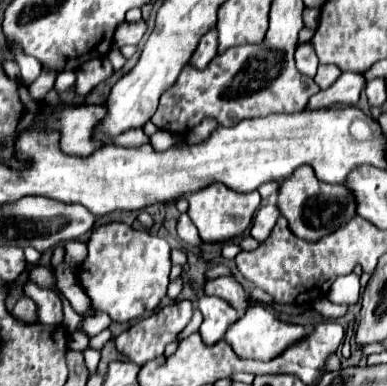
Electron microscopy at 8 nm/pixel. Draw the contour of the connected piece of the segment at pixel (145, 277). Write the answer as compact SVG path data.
M110 223L92 231L88 257L78 273L94 307L106 311L112 321L126 323L152 313L166 297L170 283L170 245L148 231L136 231L124 223Z

